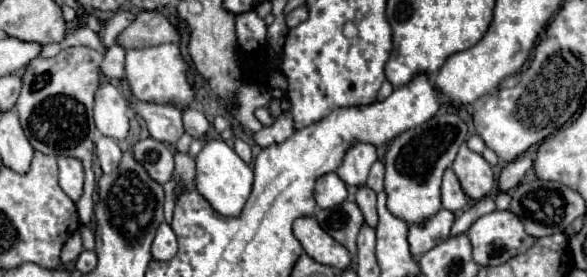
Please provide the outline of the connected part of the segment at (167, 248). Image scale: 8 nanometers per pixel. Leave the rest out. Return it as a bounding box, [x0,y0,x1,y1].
[151,222,177,260]

